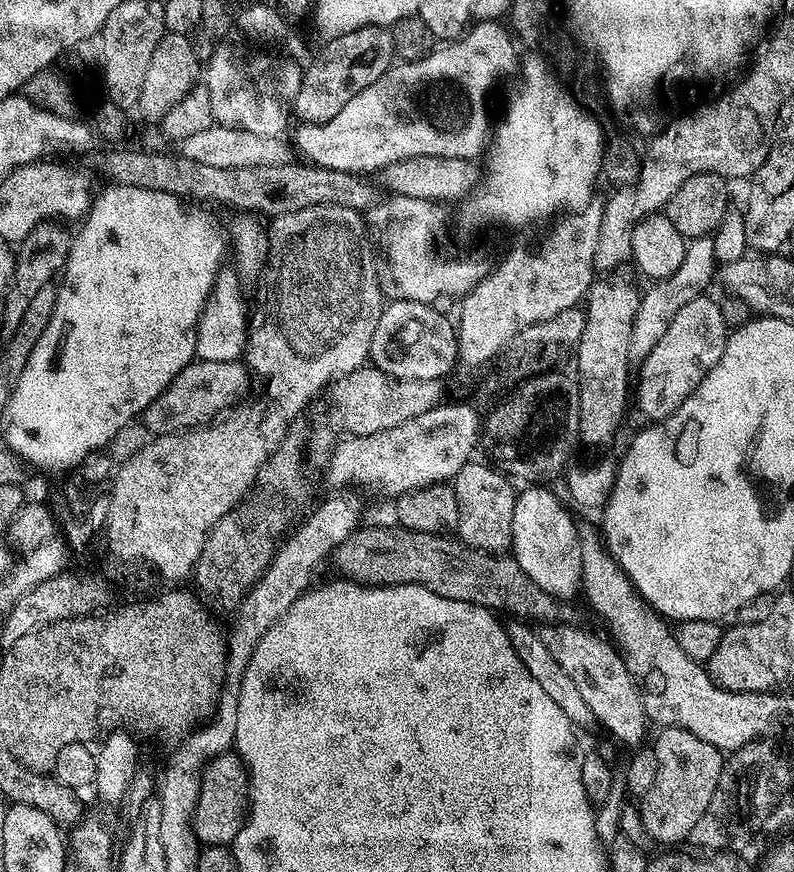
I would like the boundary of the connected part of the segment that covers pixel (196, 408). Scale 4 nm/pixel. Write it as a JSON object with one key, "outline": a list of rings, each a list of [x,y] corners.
{"outline":[[[193,360],[173,378],[171,386],[144,409],[142,421],[155,437],[199,429],[202,421],[212,418],[212,414],[218,414],[218,409],[236,396],[236,392],[230,390],[231,387],[241,387],[248,382],[246,374],[247,367],[241,361]]]}

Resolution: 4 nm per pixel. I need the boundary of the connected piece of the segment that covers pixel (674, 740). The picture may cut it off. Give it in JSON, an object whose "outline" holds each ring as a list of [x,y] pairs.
{"outline":[[[661,727],[657,732],[660,733],[651,747],[658,758],[658,775],[654,778],[654,786],[639,797],[638,813],[657,845],[680,846],[689,839],[698,818],[706,814],[714,786],[718,786],[718,778],[724,775],[726,756],[720,749],[710,746],[710,742],[702,742],[698,734],[690,734],[690,730]]]}

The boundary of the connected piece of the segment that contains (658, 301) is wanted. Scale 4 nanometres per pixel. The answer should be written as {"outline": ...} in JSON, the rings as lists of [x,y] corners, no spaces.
{"outline":[[[699,236],[688,244],[686,254],[682,258],[682,266],[670,274],[670,278],[659,281],[647,293],[641,295],[638,314],[634,314],[634,322],[630,330],[630,342],[628,343],[628,358],[632,362],[643,362],[658,346],[658,341],[668,336],[672,321],[675,320],[678,310],[686,306],[686,302],[694,302],[705,291],[704,288],[711,280],[714,280],[714,273],[717,271],[718,263],[715,259],[714,242],[712,236]]]}

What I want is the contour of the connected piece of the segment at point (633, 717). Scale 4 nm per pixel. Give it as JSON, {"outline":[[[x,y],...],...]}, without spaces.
{"outline":[[[545,623],[538,633],[558,666],[578,686],[583,701],[592,711],[593,721],[597,725],[600,723],[610,735],[617,736],[624,744],[643,745],[644,727],[649,727],[650,721],[644,714],[641,689],[633,680],[630,670],[626,670],[623,655],[603,635],[595,636],[584,628],[571,628],[564,623]]]}

